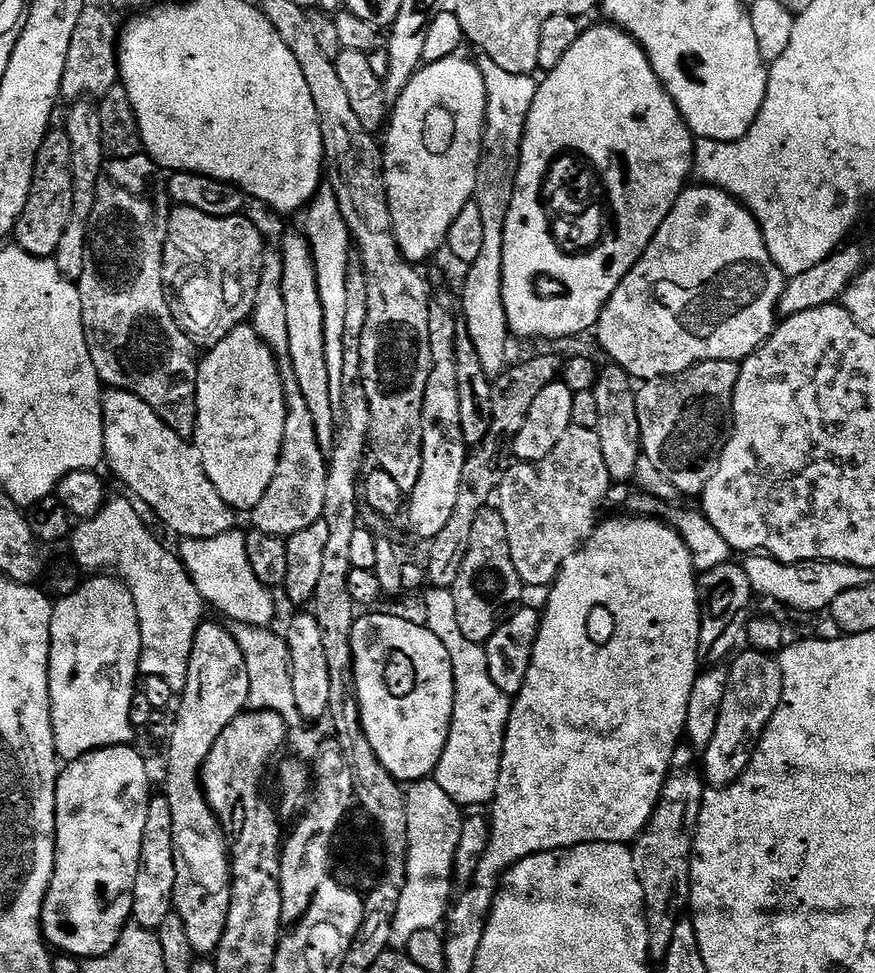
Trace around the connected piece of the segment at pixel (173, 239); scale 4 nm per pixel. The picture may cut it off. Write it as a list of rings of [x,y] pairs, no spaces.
[[[183,206],[171,209],[164,247],[164,283],[183,317],[183,327],[197,341],[226,338],[256,311],[266,249],[263,234],[246,217],[211,216]]]

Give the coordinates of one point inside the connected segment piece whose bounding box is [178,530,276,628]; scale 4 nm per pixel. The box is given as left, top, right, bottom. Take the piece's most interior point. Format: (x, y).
(219, 566)

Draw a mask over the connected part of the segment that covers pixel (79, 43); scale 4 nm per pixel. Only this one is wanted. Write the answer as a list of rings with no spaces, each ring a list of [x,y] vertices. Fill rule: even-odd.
[[[96,2],[88,3],[78,17],[78,26],[74,26],[74,38],[70,38],[70,54],[66,54],[66,70],[62,74],[60,87],[60,95],[65,101],[99,98],[120,80],[118,24],[116,28],[115,22],[112,21],[113,13],[105,8],[99,8]]]

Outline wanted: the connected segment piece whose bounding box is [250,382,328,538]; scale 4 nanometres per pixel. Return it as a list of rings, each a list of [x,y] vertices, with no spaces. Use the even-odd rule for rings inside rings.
[[[295,382],[286,388],[288,401],[288,418],[284,431],[284,445],[280,451],[280,461],[274,478],[262,494],[262,502],[251,509],[251,527],[262,534],[287,538],[314,526],[322,519],[326,506],[326,478],[328,477],[328,460],[320,448],[318,434],[314,428],[314,418],[310,418],[310,406],[298,390]]]

